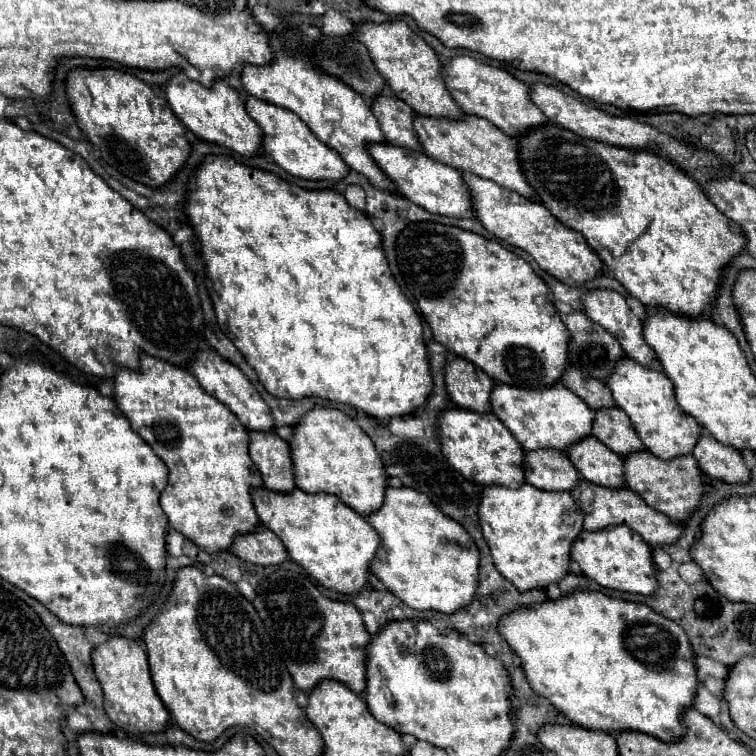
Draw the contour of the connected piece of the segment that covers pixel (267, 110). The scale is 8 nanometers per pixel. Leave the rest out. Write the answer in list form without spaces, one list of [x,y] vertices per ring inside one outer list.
[[[248,96],[246,102],[246,112],[248,116],[252,116],[252,120],[262,128],[262,148],[272,156],[272,160],[284,168],[286,172],[290,172],[292,176],[298,178],[306,178],[306,180],[342,180],[348,174],[348,166],[344,164],[344,160],[340,156],[336,156],[334,150],[326,148],[326,144],[322,144],[312,132],[310,128],[290,110],[284,110],[280,106],[272,106],[260,98]]]

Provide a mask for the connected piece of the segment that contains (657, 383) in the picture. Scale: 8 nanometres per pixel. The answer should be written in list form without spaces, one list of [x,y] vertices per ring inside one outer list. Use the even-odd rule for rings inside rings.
[[[624,356],[614,364],[612,374],[606,378],[606,386],[610,388],[616,406],[628,414],[646,450],[650,450],[654,456],[660,456],[664,460],[672,456],[686,456],[692,452],[702,428],[692,416],[688,416],[676,404],[674,384],[668,380],[668,376],[662,370],[652,366],[642,366],[636,360]]]

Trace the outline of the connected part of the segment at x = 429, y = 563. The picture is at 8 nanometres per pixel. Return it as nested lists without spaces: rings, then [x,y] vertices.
[[[388,486],[384,492],[382,506],[376,512],[370,512],[366,516],[366,522],[380,536],[380,548],[374,560],[370,562],[370,572],[406,606],[414,610],[436,610],[452,614],[458,608],[464,608],[468,600],[472,600],[478,584],[478,560],[480,560],[478,548],[474,540],[468,536],[468,532],[456,520],[442,514],[426,494],[416,492],[414,488],[408,486],[402,488]]]

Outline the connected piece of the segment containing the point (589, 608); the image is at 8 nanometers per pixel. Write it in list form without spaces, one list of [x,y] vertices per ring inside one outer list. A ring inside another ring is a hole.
[[[578,588],[558,600],[522,606],[504,614],[498,632],[520,658],[532,690],[548,698],[570,722],[604,732],[638,730],[664,742],[678,740],[684,734],[682,710],[692,706],[698,684],[694,652],[682,628],[652,608]]]

